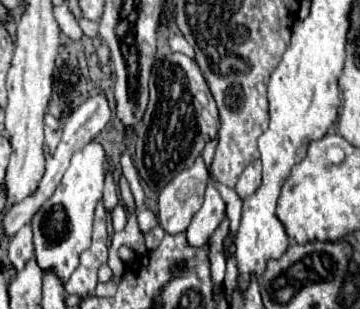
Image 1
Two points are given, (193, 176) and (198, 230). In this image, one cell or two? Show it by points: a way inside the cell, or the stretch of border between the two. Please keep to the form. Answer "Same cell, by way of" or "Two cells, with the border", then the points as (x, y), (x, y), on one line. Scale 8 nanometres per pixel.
Two cells, with the border (186, 231), (189, 227), (189, 224), (191, 224), (193, 216), (201, 209), (208, 181), (211, 180)

